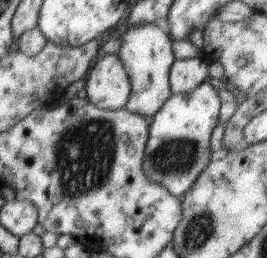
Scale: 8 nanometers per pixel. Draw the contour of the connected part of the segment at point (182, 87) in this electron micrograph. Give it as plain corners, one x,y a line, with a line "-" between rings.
202,57
175,60
169,73
172,95
190,94
206,81
209,65

